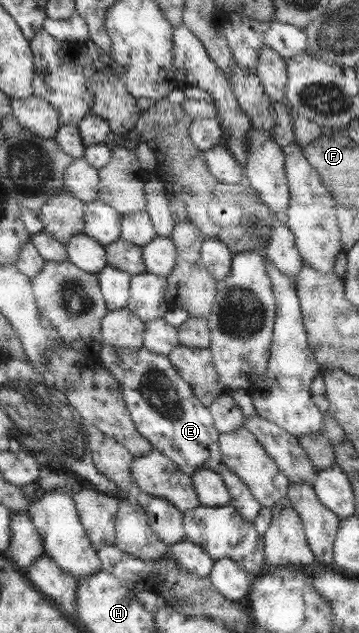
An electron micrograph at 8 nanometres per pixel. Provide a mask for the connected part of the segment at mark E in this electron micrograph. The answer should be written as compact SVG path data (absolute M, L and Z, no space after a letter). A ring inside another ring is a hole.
M107 344L99 349L98 358L102 360L102 364L119 382L123 399L133 420L133 425L154 446L154 449L176 463L179 469L187 475L191 476L192 473L200 469L217 472L222 477L230 493L229 505L238 510L246 520L253 522L263 506L254 498L248 486L226 466L218 444L219 432L214 426L210 409L198 400L190 384L179 375L170 359L167 356L152 352L144 346L140 348L116 348L114 346L110 347Z

